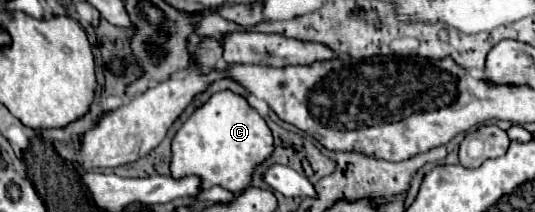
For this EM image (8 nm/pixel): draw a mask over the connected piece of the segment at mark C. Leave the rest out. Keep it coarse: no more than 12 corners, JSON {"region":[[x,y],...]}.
{"region":[[214,93],[172,139],[170,175],[246,189],[274,153],[244,95]]}

